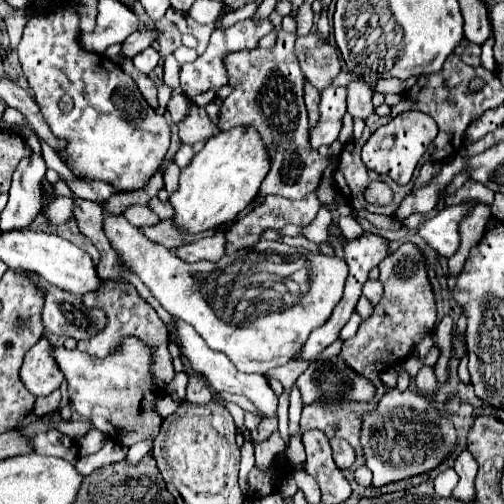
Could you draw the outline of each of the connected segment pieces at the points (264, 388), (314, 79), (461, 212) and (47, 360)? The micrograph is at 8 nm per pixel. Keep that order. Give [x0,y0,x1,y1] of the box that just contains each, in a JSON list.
[[168,318,278,418],[294,32,340,90],[418,204,474,258],[20,336,64,398]]

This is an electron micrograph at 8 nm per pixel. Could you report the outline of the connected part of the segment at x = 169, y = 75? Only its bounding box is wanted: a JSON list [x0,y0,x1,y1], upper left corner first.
[164,54,180,88]

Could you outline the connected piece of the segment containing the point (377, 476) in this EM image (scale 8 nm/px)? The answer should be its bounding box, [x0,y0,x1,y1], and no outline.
[360,388,458,486]

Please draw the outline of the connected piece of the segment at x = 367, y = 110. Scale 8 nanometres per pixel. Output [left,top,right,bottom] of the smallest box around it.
[346,78,374,118]

